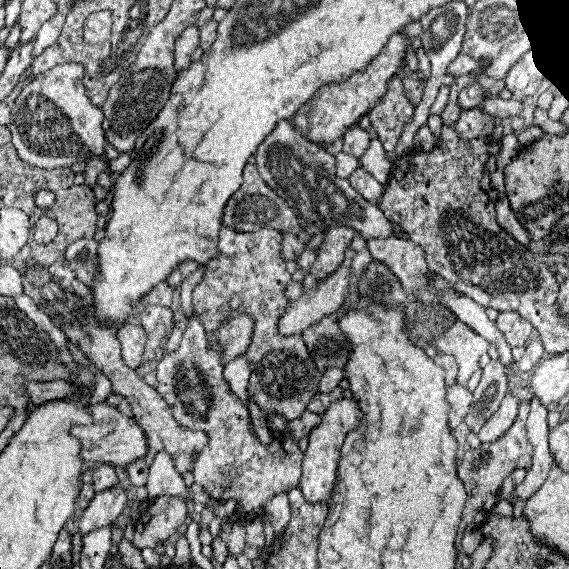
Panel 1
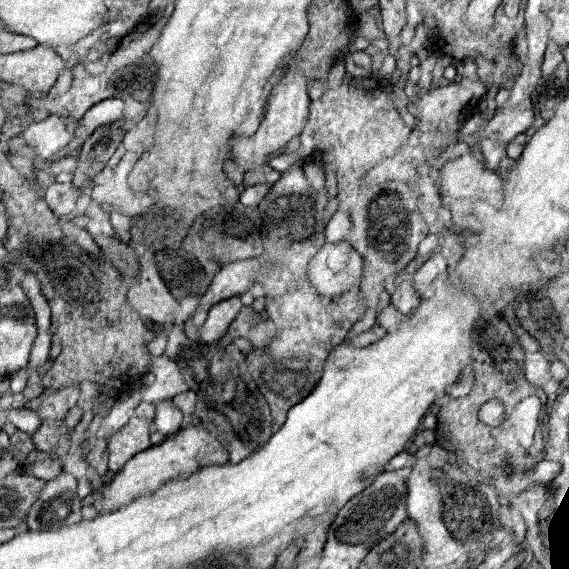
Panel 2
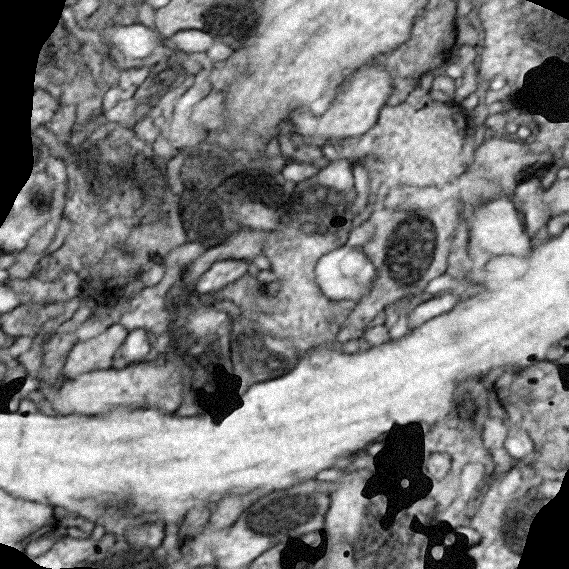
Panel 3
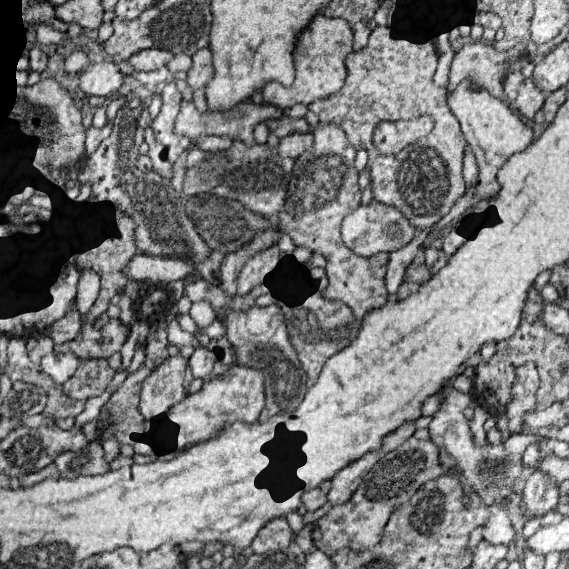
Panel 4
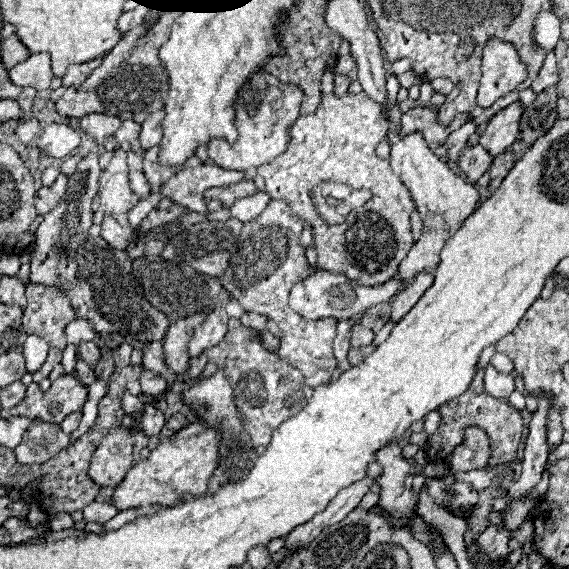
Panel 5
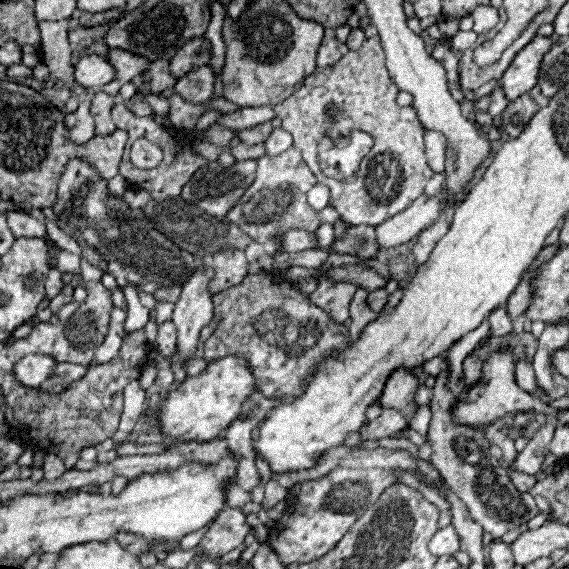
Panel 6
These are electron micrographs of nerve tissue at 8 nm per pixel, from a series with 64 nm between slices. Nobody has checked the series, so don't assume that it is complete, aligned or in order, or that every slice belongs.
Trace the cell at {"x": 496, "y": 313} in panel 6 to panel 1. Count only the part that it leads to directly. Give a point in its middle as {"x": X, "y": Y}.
{"x": 7, "y": 280}

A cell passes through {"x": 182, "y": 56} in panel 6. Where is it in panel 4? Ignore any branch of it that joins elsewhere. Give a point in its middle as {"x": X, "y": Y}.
{"x": 202, "y": 71}

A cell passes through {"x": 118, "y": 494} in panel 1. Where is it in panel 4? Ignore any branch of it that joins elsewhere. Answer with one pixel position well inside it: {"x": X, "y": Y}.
{"x": 553, "y": 73}

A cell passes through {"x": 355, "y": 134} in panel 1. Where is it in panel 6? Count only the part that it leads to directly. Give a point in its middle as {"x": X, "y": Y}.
{"x": 167, "y": 346}

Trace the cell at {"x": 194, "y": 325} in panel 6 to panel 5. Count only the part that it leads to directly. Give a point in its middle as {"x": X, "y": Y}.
{"x": 177, "y": 339}

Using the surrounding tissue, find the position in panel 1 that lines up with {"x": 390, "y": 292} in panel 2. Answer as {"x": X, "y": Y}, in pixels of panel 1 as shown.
{"x": 173, "y": 323}

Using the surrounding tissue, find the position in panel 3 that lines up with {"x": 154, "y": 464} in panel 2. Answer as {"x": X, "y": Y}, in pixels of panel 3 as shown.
{"x": 105, "y": 386}

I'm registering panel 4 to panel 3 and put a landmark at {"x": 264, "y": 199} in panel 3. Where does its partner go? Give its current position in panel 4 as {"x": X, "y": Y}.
{"x": 270, "y": 185}

